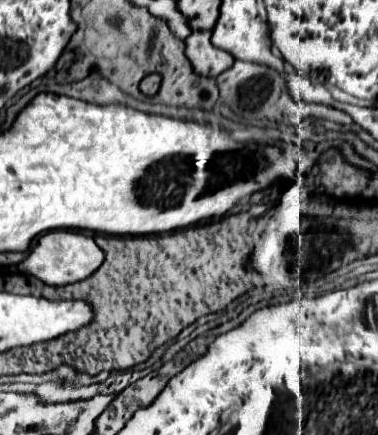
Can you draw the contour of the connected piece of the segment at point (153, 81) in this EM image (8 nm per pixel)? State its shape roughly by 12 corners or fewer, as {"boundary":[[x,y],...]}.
{"boundary":[[157,73],[143,77],[141,91],[155,95],[161,83]]}

